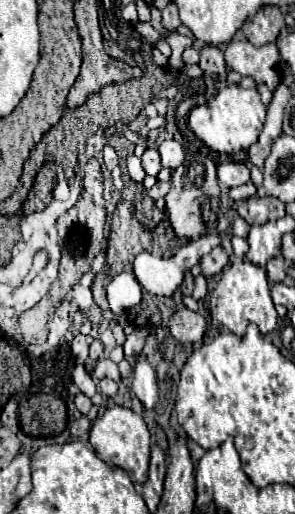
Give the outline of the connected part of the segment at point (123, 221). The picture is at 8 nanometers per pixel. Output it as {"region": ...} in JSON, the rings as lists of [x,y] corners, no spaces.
{"region":[[[124,195],[120,199],[120,203],[116,205],[116,211],[112,215],[112,225],[110,225],[110,237],[108,237],[108,248],[106,251],[106,262],[100,275],[96,275],[92,285],[92,294],[94,302],[99,308],[108,308],[106,297],[106,287],[113,277],[122,273],[122,271],[132,271],[132,261],[138,253],[142,252],[142,248],[151,251],[150,233],[144,233],[144,227],[138,223],[138,220],[132,215],[132,201],[128,195]]]}

